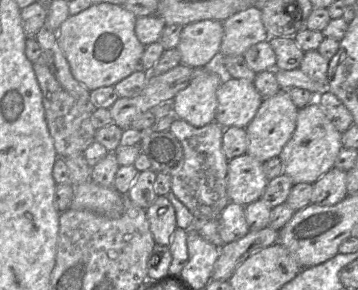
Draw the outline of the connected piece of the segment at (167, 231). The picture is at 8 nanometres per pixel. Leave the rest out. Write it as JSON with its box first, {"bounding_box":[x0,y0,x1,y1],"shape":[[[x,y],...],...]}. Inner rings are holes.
{"bounding_box":[146,196,177,246],"shape":[[[157,196],[146,209],[150,231],[156,244],[169,246],[177,228],[175,209],[166,196]]]}

